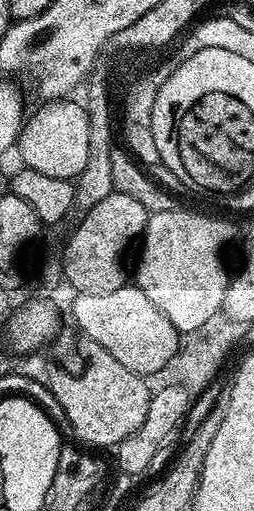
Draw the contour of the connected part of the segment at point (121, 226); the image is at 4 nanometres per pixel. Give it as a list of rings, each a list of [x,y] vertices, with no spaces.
[[[112,191],[81,220],[77,221],[74,233],[66,248],[64,244],[64,280],[74,287],[75,293],[112,294],[112,290],[122,287],[122,251],[130,240],[137,241],[146,231],[150,213],[136,199],[126,194]]]

